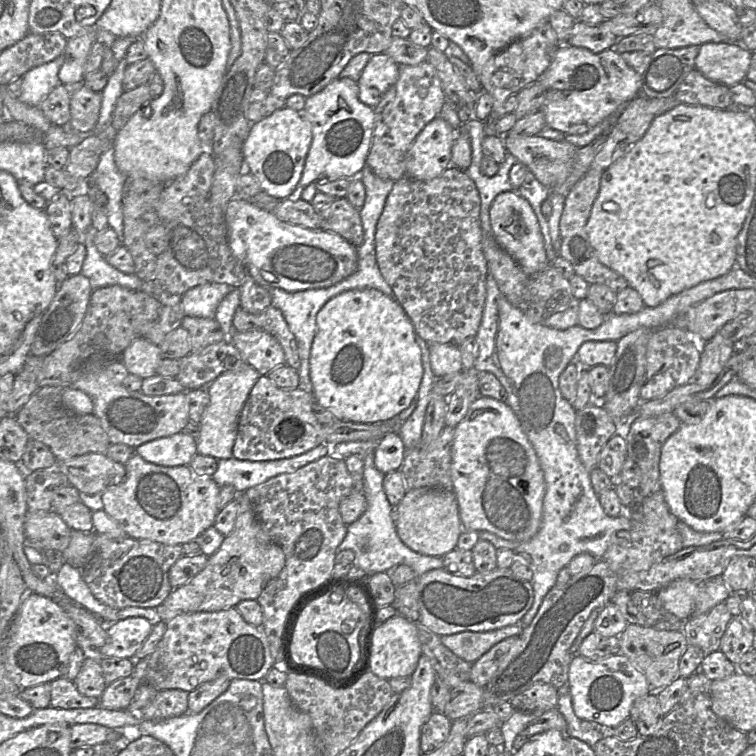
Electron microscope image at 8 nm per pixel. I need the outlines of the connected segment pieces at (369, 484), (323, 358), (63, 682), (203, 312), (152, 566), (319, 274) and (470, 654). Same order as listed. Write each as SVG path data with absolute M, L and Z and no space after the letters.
M369 452L364 456L363 494L367 500L366 511L353 523L347 526L345 538L337 547L337 551L352 550L355 553L353 565L363 569L367 576L374 573L386 572L398 566L411 567L417 576L443 566L443 558L417 553L405 545L397 534L394 510L384 490L384 474L375 466L374 453Z
M372 288L342 292L331 298L320 309L316 316L316 325L317 329L311 346L309 364L310 378L313 385L312 393L319 405L331 411L338 420L355 423L387 421L410 406L418 392L423 375L421 350L416 343L416 332L412 322L394 297L387 296L381 291Z
M64 676L58 677L51 681L50 684L50 706L54 708L92 708L100 704L100 698L82 695L74 681Z
M206 283L187 290L182 297L185 316L215 319L216 310L234 288L228 284Z
M96 533L94 537L92 557L81 572L97 600L115 609L157 608L165 601L173 590L169 570L184 555L182 545L165 545L131 537L114 538Z
M234 198L229 201L225 209L225 218L232 252L244 265L248 275L265 287L280 288L287 292L327 288L357 270L357 247L336 233L285 222L270 211L261 209L246 200Z
M517 623L485 632L463 631L451 635L443 635L440 639L442 644L456 656L474 664L495 644L508 637L519 636L523 629L522 623Z

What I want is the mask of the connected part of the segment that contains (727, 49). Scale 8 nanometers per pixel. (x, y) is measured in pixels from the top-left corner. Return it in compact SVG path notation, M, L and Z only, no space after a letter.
M704 43L695 58L695 69L707 79L731 87L746 79L751 52L735 43Z

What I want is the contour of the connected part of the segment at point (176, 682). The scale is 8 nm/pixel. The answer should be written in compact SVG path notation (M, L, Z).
M236 607L214 612L180 614L167 622L166 631L155 650L146 658L148 665L144 681L155 689L192 691L200 684L227 677L229 679L264 680L276 664L266 634L244 620Z

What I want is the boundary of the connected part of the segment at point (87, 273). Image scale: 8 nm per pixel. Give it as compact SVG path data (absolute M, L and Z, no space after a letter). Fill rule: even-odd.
M91 226L82 234L86 257L80 273L89 279L92 291L113 285L140 291L144 280L137 277L136 274L125 274L111 266L94 244L96 232Z

